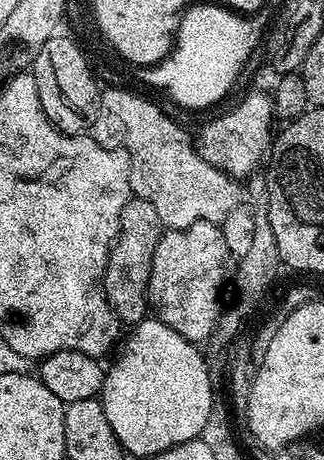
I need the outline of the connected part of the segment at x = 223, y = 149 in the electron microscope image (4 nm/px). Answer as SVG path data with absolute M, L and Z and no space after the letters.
M250 94L243 102L235 104L231 110L223 112L219 118L214 118L199 134L196 134L196 145L202 153L202 158L208 160L216 168L224 166L240 175L257 162L266 145L266 135L269 130L269 115L273 112L273 102L270 94Z

